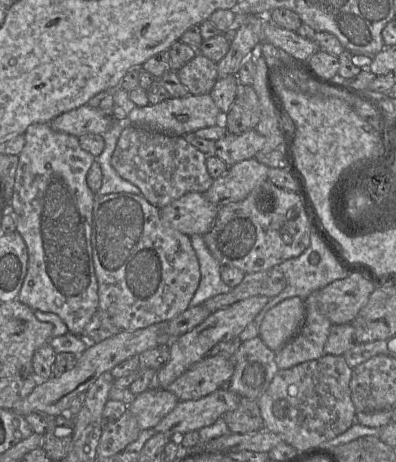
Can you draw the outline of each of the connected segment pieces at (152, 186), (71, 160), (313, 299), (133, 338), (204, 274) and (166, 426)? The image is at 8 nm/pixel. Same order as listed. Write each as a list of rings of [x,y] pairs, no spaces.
[[[125,122],[111,164],[123,179],[137,186],[144,198],[162,208],[189,192],[205,193],[214,179],[206,167],[206,155],[183,136],[167,135]]]
[[[49,123],[30,125],[25,131],[25,139],[25,146],[18,156],[19,164],[16,171],[13,196],[8,204],[9,211],[16,218],[16,231],[22,236],[28,249],[28,271],[17,299],[33,310],[38,309],[43,312],[57,314],[68,327],[68,332],[76,336],[82,336],[85,326],[99,309],[98,281],[95,274],[92,250],[92,219],[96,194],[88,187],[86,180],[88,171],[96,158],[80,147],[78,137],[54,131]]]
[[[318,292],[304,299],[305,321],[299,332],[278,351],[275,362],[279,370],[288,369],[303,362],[322,357],[331,321],[321,312],[318,305]]]
[[[167,321],[152,324],[146,328],[133,331],[120,331],[118,334],[98,343],[90,343],[87,349],[80,354],[76,365],[60,376],[52,376],[47,380],[38,381],[32,392],[25,398],[14,403],[12,411],[26,416],[33,412],[56,417],[67,414],[72,400],[79,394],[86,392],[89,387],[104,372],[110,371],[122,361],[139,356],[142,352],[167,344],[174,338],[168,333]]]
[[[203,235],[189,237],[200,266],[200,282],[190,301],[190,307],[195,307],[216,295],[228,293],[231,288],[221,279],[221,265],[210,253]]]
[[[226,386],[197,400],[180,401],[156,425],[155,432],[178,439],[188,432],[211,426],[219,417],[236,409],[241,401],[242,398]]]

